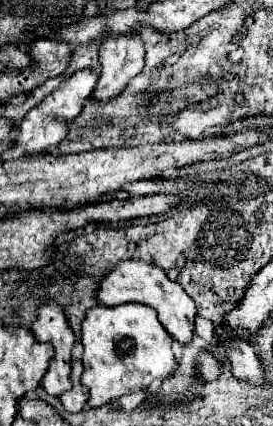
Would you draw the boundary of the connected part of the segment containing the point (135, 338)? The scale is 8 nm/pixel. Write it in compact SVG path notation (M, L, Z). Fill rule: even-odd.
M124 303L120 307L96 305L86 311L82 321L82 383L88 387L88 407L100 407L122 395L148 389L152 381L166 379L176 369L172 339L158 323L152 307Z

